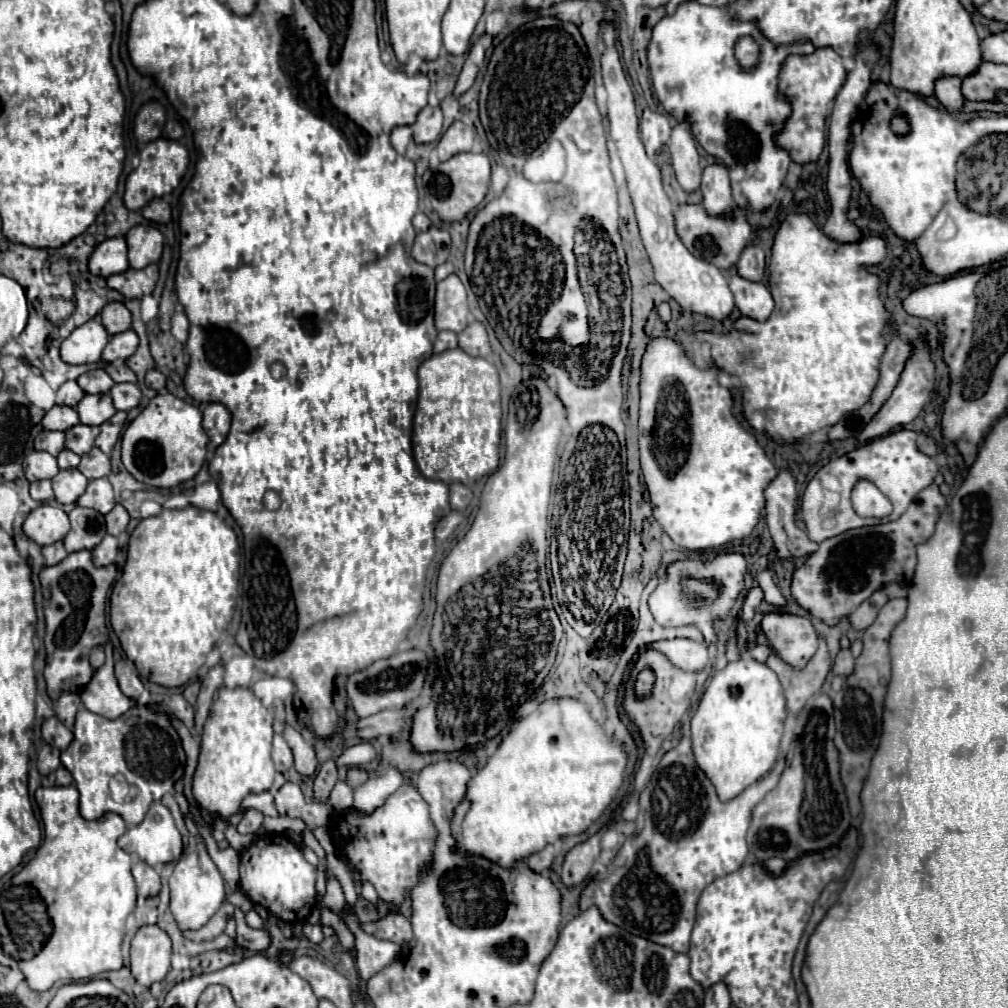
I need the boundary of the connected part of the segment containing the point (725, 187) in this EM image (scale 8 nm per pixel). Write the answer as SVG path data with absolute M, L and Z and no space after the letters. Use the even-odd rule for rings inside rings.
M712 163L702 175L704 209L710 215L730 215L734 199L730 195L730 177L722 163Z

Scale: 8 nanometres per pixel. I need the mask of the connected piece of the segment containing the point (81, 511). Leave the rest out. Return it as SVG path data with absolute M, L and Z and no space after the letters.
M76 505L68 513L68 517L70 517L70 523L72 523L72 529L64 539L68 553L82 551L82 549L94 549L104 539L106 523L104 523L102 513Z

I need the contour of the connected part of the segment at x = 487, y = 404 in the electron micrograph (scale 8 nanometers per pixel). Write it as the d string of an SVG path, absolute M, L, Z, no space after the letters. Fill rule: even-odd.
M460 347L432 355L418 367L418 405L412 425L412 445L418 469L428 479L470 485L498 469L500 463L500 381L498 369L482 357L470 357Z

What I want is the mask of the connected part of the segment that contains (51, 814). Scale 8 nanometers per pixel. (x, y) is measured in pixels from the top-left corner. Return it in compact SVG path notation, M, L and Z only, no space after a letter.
M72 784L59 787L40 787L35 792L35 800L40 809L44 838L36 855L24 865L20 873L12 877L10 883L30 883L46 905L46 913L52 921L52 935L38 955L28 961L18 961L28 985L34 991L48 991L56 981L86 981L98 973L114 971L122 967L122 937L126 917L136 907L136 883L130 873L132 857L122 851L116 841L126 831L126 823L120 815L108 813L100 821L88 821L79 813L79 792Z

